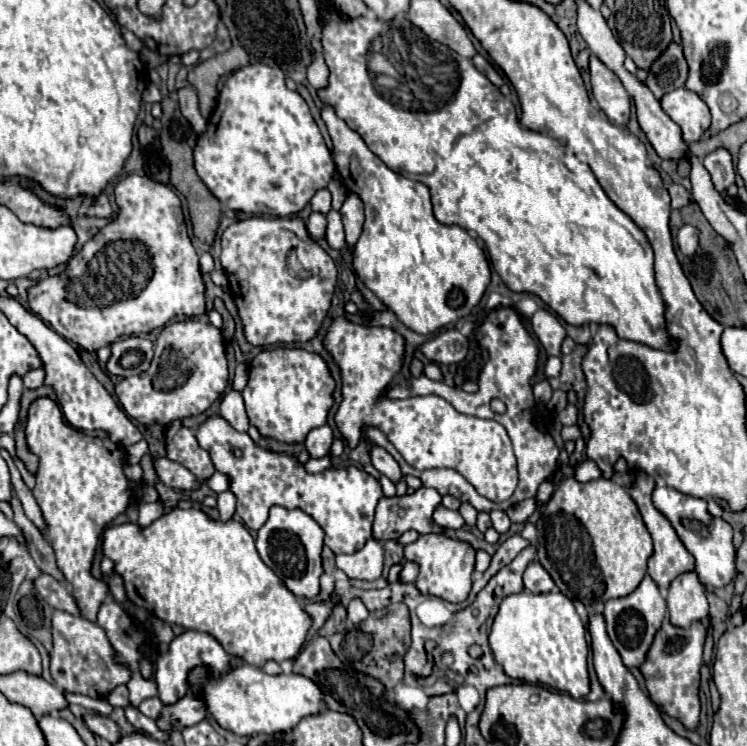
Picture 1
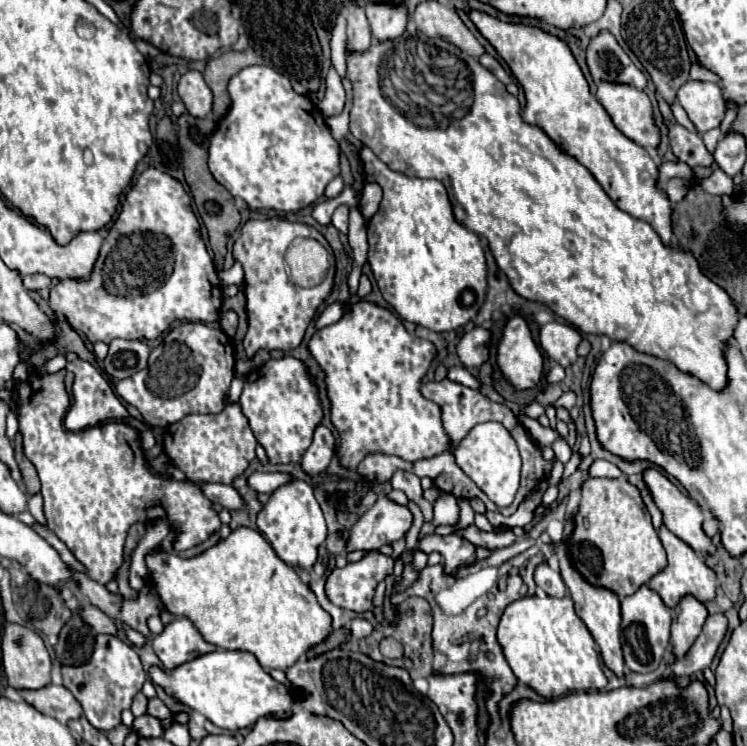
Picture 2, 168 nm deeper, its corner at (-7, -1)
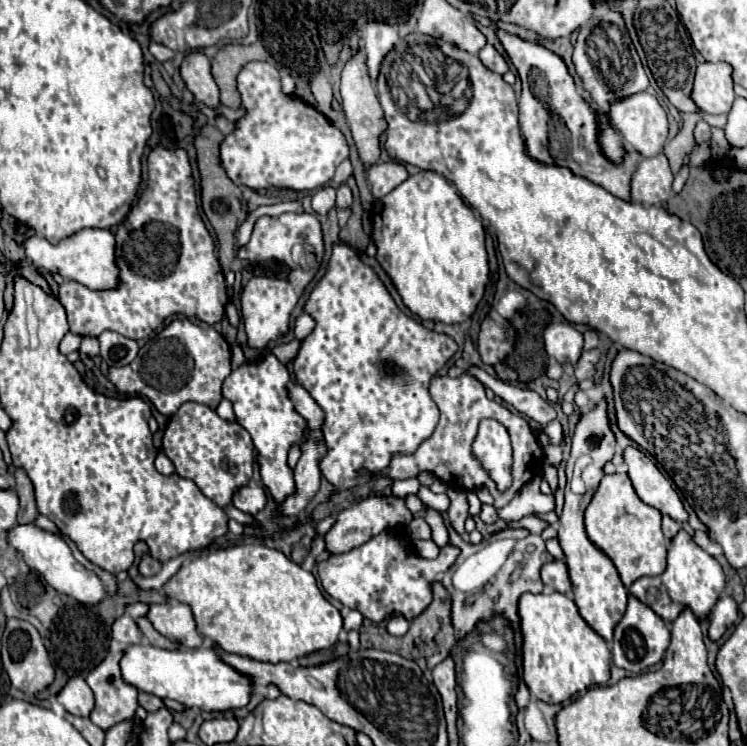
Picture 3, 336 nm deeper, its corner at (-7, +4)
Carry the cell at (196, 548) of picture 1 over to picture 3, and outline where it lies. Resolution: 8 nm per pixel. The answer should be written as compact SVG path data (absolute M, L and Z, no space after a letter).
M239 544L203 554L181 566L181 570L165 582L163 594L169 600L183 602L193 610L201 636L213 640L229 654L239 654L261 662L291 662L315 650L331 648L343 628L339 610L323 598L315 576L297 566L283 552L263 544Z

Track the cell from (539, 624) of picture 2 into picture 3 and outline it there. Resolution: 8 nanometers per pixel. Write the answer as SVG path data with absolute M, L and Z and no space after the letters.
M561 592L523 594L519 598L523 680L531 696L561 704L577 692L591 686L603 686L609 680L609 650L605 640L579 616L573 598Z

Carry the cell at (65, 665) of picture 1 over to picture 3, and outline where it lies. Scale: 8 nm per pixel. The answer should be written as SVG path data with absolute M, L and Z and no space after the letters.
M109 652L103 664L89 672L85 682L93 690L95 708L91 712L91 722L107 730L123 720L135 716L137 710L137 688L131 688L121 676L119 660L123 652Z

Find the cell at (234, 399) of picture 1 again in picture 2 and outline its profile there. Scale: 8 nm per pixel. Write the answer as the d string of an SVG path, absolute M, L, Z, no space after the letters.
M227 405L221 413L215 415L193 413L169 425L163 433L163 447L171 465L181 469L187 481L231 485L233 479L243 475L249 463L255 459L257 441L239 405Z

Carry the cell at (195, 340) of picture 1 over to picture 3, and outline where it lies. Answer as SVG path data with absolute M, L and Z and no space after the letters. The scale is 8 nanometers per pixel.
M177 318L145 342L139 356L121 368L109 370L109 380L125 396L147 398L149 404L165 416L173 416L185 402L201 402L217 408L223 380L231 374L231 348L227 340L213 328L201 326L187 318Z

